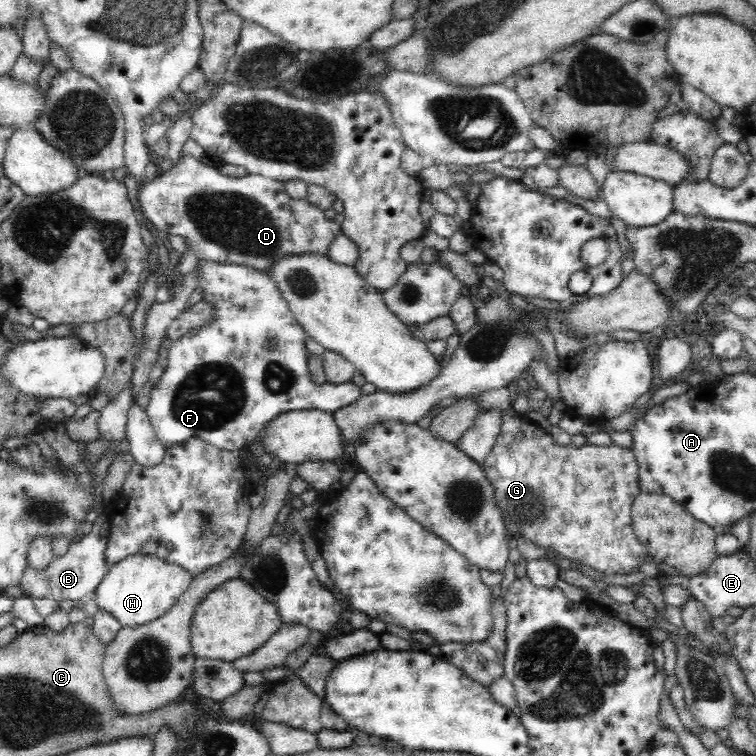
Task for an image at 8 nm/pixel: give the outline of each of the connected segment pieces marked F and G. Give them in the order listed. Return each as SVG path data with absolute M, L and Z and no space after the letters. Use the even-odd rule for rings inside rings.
M199 260L197 266L199 266L199 278L201 278L199 280L199 288L204 291L202 302L205 301L213 304L215 317L206 326L186 333L177 341L166 343L164 371L158 384L151 390L146 410L156 438L165 447L180 445L188 439L202 439L204 442L214 445L214 447L236 453L255 442L254 438L260 434L260 430L266 426L266 422L270 422L270 420L276 418L280 413L297 410L323 410L324 412L332 413L334 410L342 408L342 406L354 403L362 396L360 393L361 386L354 384L352 381L338 383L337 385L326 381L322 385L316 385L312 381L312 377L310 377L308 372L307 360L309 359L309 355L306 351L306 345L304 345L304 329L294 320L290 307L286 305L286 301L280 295L280 291L276 289L276 283L268 275L264 275L259 270L242 264L226 264Z
M500 412L502 424L493 449L484 459L482 473L492 485L494 501L500 509L506 535L512 544L520 537L530 540L542 549L550 549L556 555L589 566L608 574L632 574L640 572L642 565L651 562L646 547L633 531L631 508L638 492L638 465L632 449L611 443L609 446L558 445L550 435L535 424L517 414Z

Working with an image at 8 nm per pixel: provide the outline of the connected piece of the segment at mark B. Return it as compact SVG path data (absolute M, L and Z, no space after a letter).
M107 511L103 512L91 526L87 527L83 537L69 546L67 554L62 558L53 558L50 568L44 572L35 570L28 565L22 576L22 589L24 595L36 598L50 598L54 601L71 600L80 601L83 597L92 596L108 571L106 563L106 547L108 543L109 517Z

